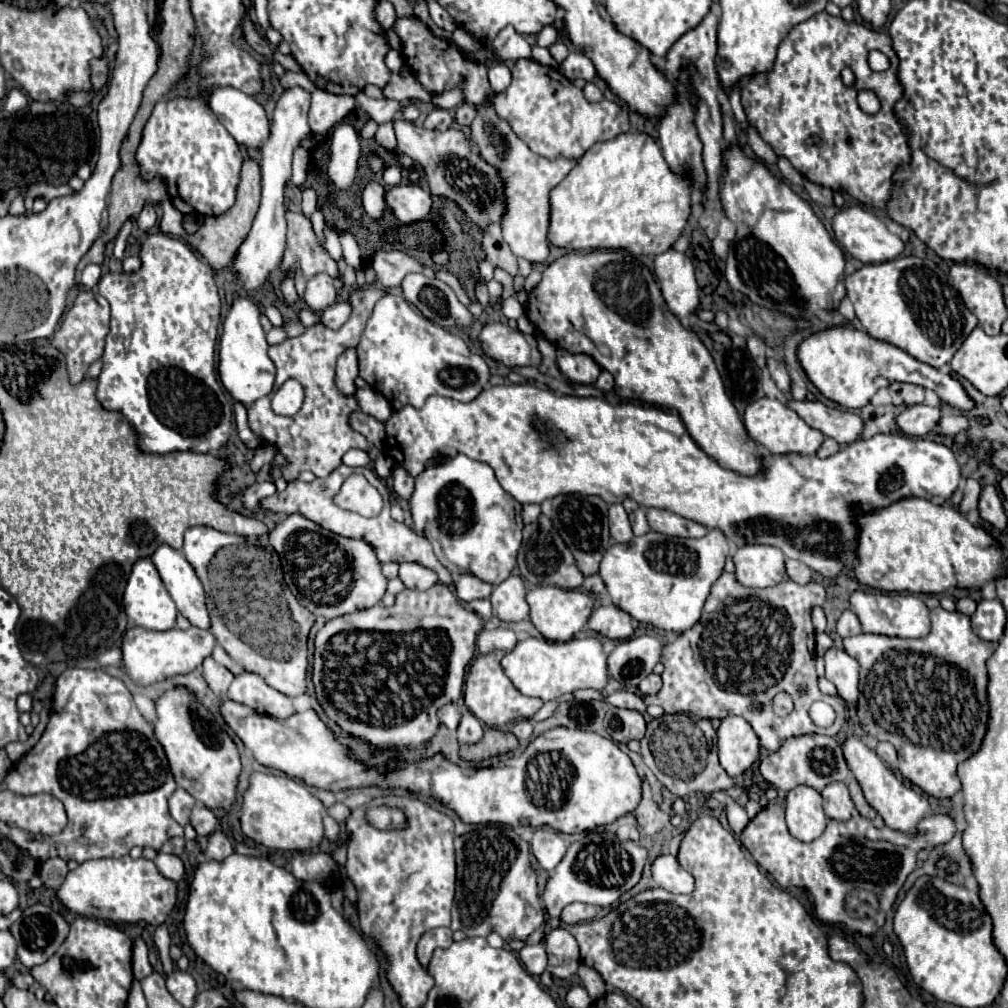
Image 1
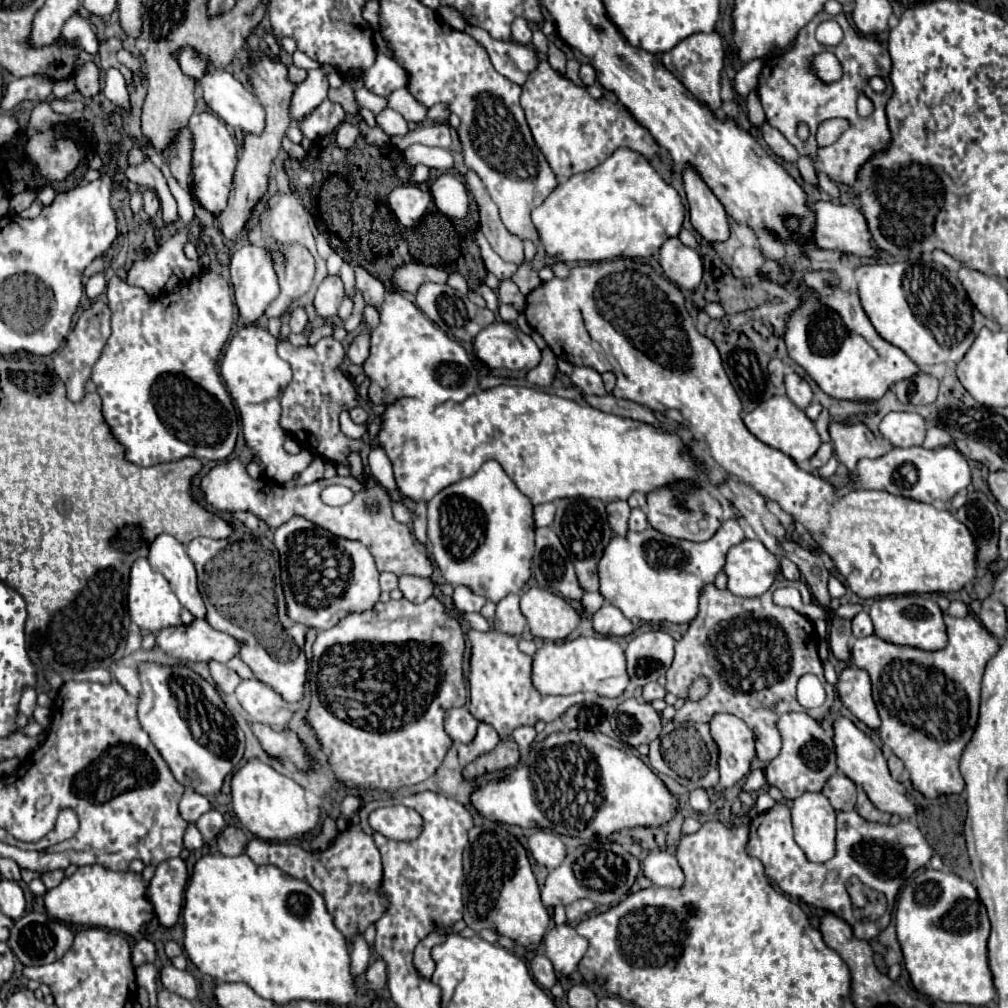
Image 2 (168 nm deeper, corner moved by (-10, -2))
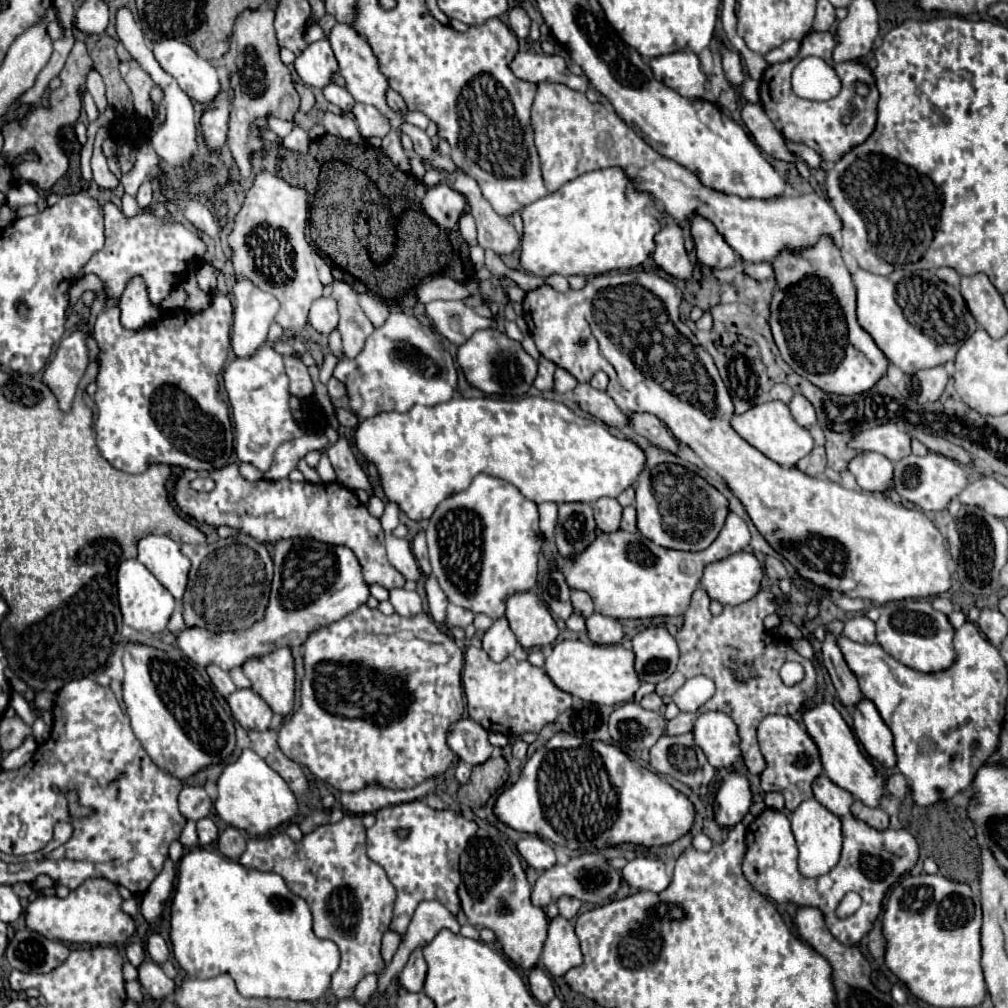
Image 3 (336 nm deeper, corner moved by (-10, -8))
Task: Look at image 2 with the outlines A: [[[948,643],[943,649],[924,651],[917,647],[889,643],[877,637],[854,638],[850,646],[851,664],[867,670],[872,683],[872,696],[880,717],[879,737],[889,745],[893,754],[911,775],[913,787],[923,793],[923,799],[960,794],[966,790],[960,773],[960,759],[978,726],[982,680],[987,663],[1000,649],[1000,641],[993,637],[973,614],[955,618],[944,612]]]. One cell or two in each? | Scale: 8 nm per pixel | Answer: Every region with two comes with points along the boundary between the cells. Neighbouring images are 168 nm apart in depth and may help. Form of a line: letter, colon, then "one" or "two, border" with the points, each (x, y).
A: one

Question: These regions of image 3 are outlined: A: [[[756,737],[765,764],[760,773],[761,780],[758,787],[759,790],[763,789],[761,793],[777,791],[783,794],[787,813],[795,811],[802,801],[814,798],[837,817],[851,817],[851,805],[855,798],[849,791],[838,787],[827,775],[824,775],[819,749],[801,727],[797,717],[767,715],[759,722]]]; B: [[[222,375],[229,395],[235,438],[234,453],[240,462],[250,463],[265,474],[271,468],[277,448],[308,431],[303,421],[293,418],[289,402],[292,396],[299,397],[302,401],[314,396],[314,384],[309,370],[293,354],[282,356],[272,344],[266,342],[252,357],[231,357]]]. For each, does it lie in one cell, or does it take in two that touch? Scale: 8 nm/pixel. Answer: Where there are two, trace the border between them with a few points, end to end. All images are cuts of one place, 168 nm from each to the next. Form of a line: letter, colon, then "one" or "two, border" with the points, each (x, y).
A: two, border (823, 774), (821, 773), (810, 784), (814, 797)
B: two, border (284, 356), (283, 368), (289, 379), (288, 391), (291, 396)

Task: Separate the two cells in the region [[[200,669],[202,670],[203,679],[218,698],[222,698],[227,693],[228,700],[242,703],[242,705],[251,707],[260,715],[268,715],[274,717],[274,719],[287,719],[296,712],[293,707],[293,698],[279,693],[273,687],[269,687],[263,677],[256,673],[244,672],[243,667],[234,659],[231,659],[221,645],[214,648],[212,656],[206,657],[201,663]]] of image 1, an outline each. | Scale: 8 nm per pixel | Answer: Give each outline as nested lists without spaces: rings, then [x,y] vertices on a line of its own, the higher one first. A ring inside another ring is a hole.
[[[221,645],[214,648],[212,656],[216,663],[233,673],[233,682],[227,690],[228,700],[242,703],[260,715],[274,719],[287,719],[294,715],[293,698],[269,687],[263,677],[256,673],[244,672],[243,667],[231,659]]]
[[[213,656],[206,657],[201,663],[200,669],[202,670],[203,679],[205,679],[214,695],[222,698],[233,682],[233,673],[223,665],[220,665],[220,663],[216,663],[213,660]]]

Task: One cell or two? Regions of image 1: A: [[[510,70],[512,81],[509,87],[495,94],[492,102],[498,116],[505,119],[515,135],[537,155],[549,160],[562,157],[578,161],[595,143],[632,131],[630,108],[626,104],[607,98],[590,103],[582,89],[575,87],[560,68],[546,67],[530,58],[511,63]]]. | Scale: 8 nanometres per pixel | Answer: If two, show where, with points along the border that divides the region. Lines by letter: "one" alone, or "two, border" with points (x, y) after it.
A: one

